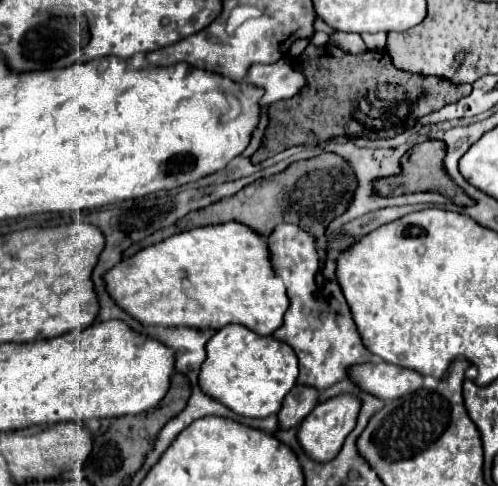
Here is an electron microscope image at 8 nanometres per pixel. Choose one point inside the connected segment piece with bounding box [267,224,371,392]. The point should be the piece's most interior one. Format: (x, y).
(326, 346)

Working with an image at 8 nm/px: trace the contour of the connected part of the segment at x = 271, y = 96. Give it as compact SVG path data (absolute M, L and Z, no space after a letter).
M279 60L273 64L255 64L249 68L245 82L263 88L263 96L259 100L261 108L267 108L273 102L291 98L301 92L305 84L305 76L291 68L287 60Z

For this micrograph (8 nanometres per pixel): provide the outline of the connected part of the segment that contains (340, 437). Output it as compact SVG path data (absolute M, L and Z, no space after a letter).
M349 394L335 396L323 404L317 404L313 408L313 412L307 414L307 418L301 422L301 426L297 430L297 440L303 448L303 452L315 462L329 462L331 458L335 458L335 454L343 446L345 436L353 430L357 414L359 414L359 400Z

